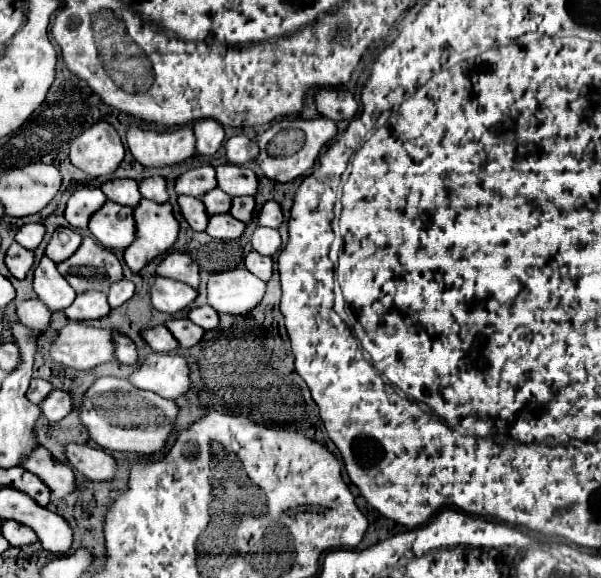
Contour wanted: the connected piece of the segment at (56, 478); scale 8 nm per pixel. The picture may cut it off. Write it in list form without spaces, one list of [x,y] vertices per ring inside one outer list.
[[[35,447],[29,455],[25,455],[21,467],[37,475],[51,489],[53,499],[63,499],[75,491],[73,469],[57,461],[45,447]]]

